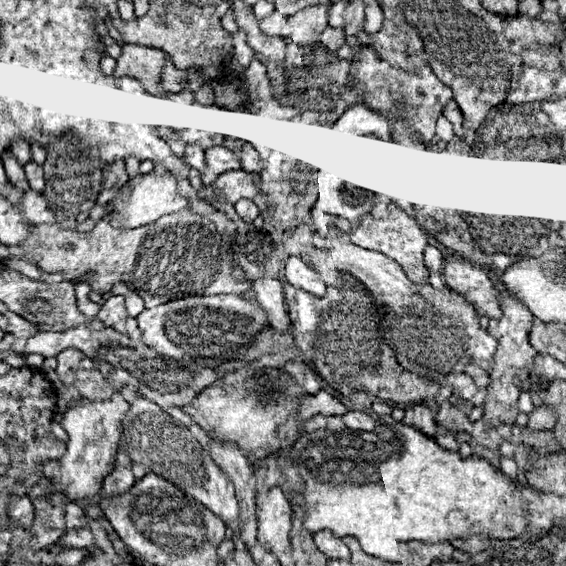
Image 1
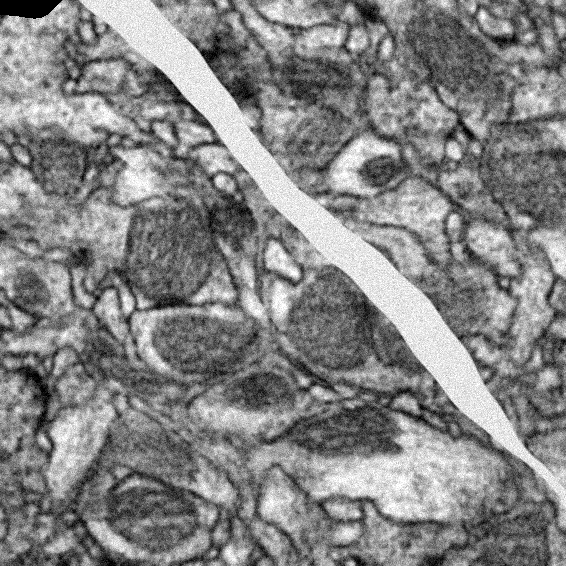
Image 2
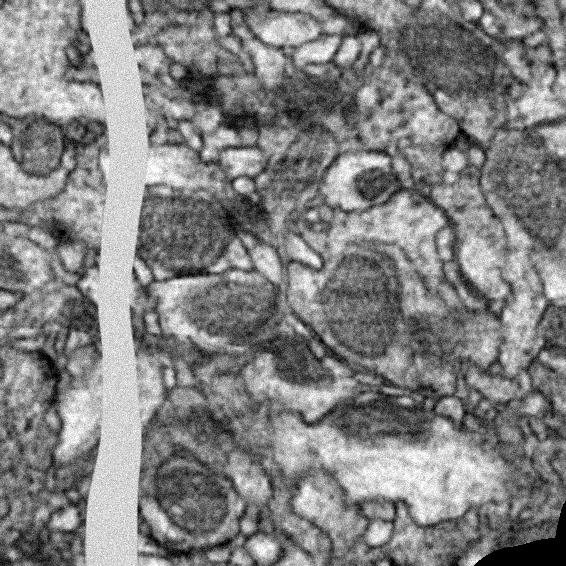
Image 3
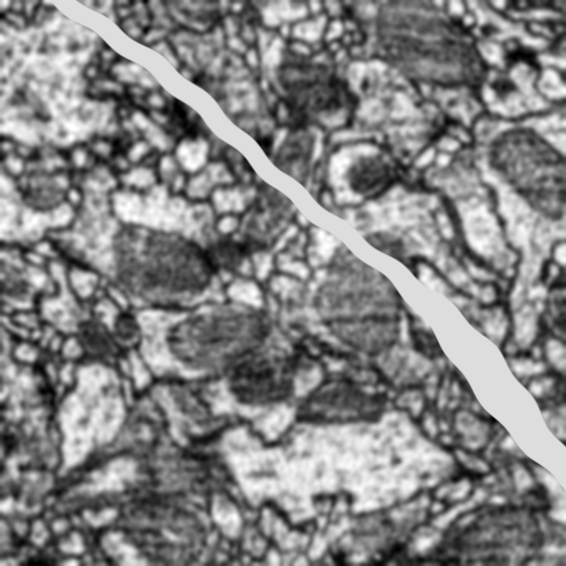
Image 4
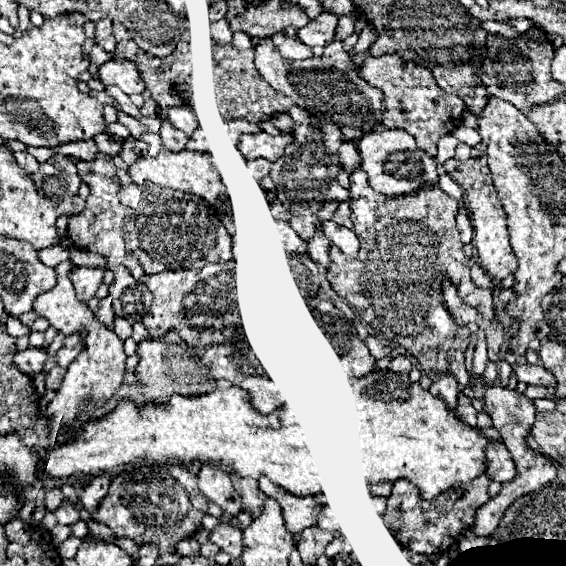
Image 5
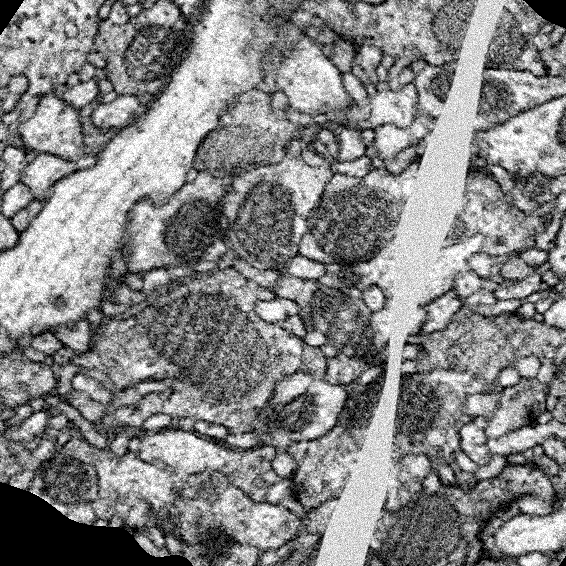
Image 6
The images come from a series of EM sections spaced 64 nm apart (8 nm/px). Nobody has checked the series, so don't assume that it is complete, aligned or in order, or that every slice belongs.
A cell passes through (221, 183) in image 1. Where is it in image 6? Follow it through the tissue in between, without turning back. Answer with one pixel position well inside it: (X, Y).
(383, 324)

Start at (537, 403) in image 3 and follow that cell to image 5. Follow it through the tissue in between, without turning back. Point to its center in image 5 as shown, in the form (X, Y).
(534, 392)

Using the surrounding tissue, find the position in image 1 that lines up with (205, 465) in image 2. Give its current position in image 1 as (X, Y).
(215, 473)

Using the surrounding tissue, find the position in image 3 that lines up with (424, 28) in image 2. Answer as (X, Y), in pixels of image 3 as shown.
(421, 35)

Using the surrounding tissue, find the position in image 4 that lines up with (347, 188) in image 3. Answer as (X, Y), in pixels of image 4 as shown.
(339, 183)

